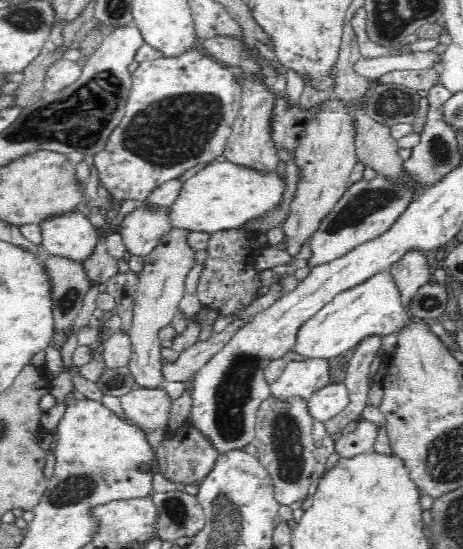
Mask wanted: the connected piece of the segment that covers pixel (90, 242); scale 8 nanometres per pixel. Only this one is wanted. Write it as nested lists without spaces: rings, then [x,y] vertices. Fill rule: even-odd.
[[[83,208],[44,221],[40,227],[42,242],[39,247],[42,255],[55,256],[79,264],[93,254],[98,242],[98,231]]]

